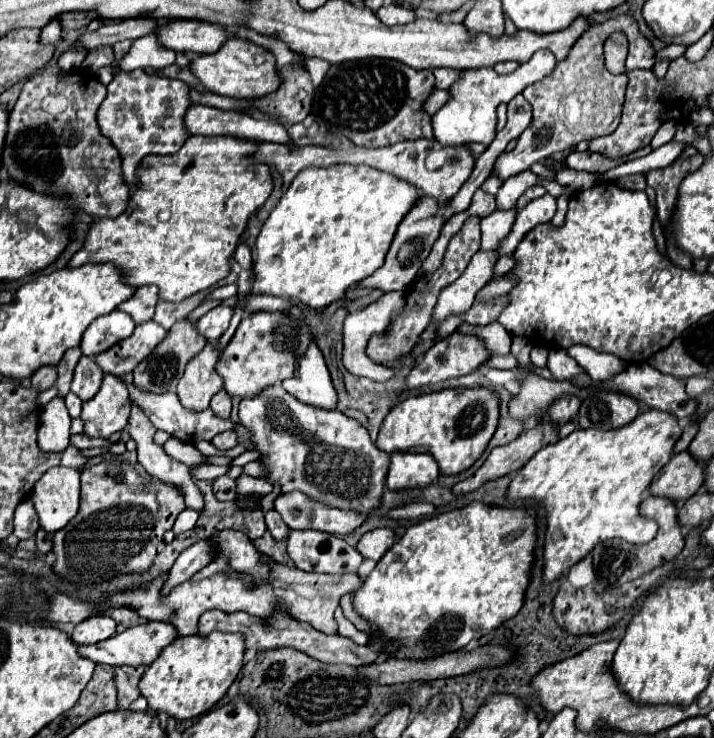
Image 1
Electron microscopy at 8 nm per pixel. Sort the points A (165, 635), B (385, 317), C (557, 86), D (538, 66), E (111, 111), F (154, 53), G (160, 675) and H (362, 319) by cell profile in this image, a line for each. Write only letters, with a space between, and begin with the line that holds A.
A
B H
C
D
E
F
G

